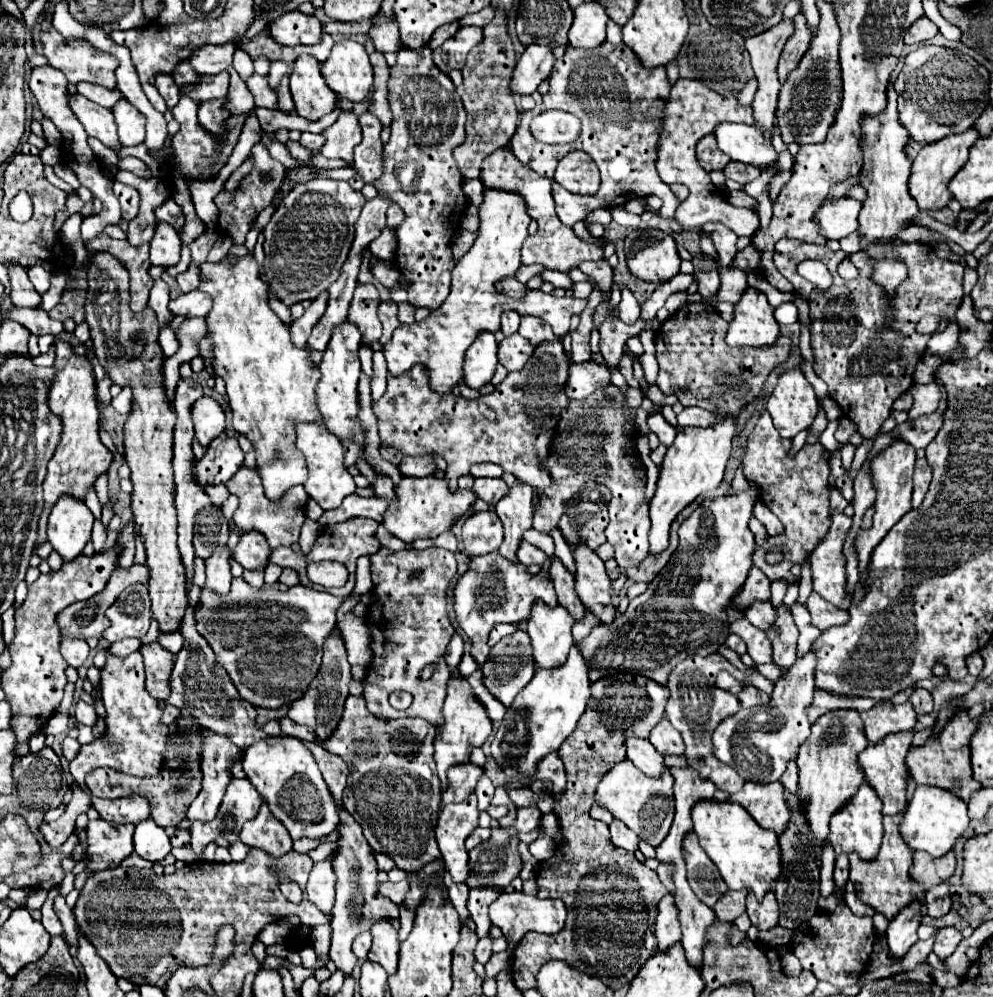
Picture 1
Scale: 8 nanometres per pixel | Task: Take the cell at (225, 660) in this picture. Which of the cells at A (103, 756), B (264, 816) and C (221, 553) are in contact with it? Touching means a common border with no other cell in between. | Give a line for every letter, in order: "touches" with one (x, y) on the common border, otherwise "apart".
A: apart
B: apart
C: touches (217, 592)

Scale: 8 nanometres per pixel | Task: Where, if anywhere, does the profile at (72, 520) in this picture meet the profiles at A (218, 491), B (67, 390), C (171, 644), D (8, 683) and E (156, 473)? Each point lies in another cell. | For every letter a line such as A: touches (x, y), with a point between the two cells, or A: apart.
A: apart
B: touches (52, 509)
C: apart
D: touches (71, 560)
E: apart

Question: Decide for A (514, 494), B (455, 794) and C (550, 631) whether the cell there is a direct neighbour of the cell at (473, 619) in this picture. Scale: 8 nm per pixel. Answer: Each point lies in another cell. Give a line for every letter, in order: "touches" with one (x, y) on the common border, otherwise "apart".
A: touches (506, 557)
B: apart
C: touches (543, 603)

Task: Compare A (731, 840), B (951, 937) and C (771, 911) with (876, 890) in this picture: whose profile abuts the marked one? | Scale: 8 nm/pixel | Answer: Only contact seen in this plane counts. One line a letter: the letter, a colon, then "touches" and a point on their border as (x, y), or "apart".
A: apart
B: apart
C: apart

